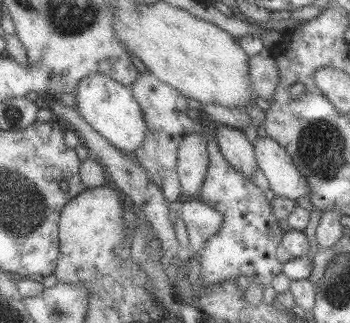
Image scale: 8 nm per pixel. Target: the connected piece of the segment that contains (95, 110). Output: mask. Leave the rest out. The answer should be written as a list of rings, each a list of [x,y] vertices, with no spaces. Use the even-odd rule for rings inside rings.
[[[107,75],[83,77],[77,89],[77,112],[108,142],[122,151],[135,151],[143,145],[147,122],[132,89]]]

